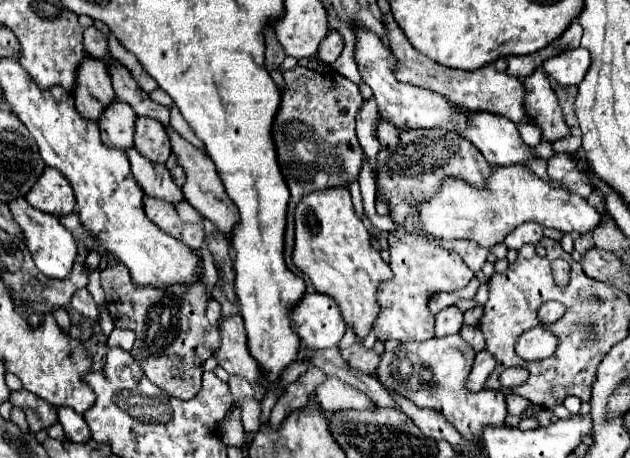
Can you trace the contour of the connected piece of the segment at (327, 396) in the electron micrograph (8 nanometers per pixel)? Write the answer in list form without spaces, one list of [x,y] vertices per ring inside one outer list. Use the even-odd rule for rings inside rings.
[[[328,376],[328,380],[318,386],[318,400],[322,402],[322,408],[326,412],[348,410],[348,408],[366,410],[366,408],[372,408],[374,404],[364,392],[340,382],[334,376]]]

